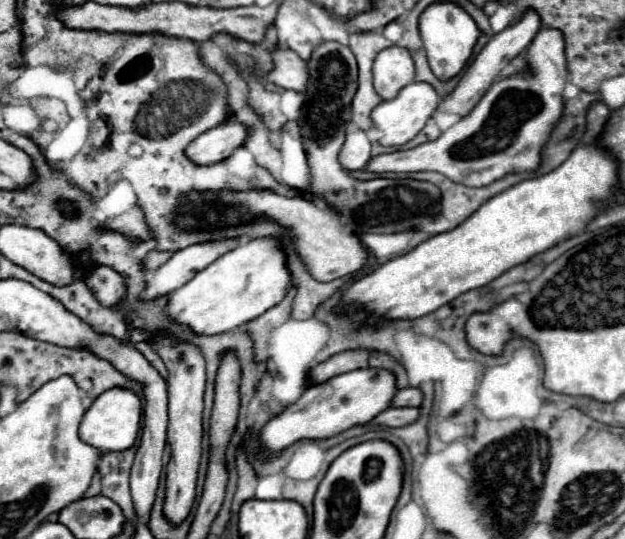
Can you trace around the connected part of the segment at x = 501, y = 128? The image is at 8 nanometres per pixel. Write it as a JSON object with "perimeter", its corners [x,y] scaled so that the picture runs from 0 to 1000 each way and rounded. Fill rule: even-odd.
{"perimeter":[[[866,52],[840,93],[840,134],[824,134],[792,148],[766,193],[699,260],[680,263],[658,278],[606,286],[587,301],[584,319],[674,319],[693,315],[744,345],[782,345],[786,338],[821,323],[853,319],[866,308],[866,278],[872,275],[885,237],[901,215],[901,163],[907,152],[901,67],[894,56]]]}

